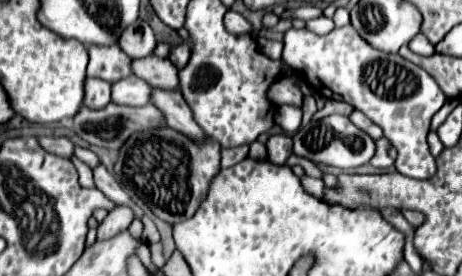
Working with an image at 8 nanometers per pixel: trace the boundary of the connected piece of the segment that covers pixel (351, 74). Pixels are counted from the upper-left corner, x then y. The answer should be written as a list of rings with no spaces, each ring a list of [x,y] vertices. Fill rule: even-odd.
[[[352,26],[334,28],[326,36],[318,36],[306,28],[290,28],[284,34],[282,58],[292,70],[300,72],[312,88],[318,88],[324,96],[328,88],[376,122],[384,130],[386,140],[398,150],[396,170],[400,174],[420,180],[436,174],[436,160],[428,150],[426,134],[432,116],[444,106],[446,96],[424,68],[408,62],[400,54],[386,54],[372,48]]]

